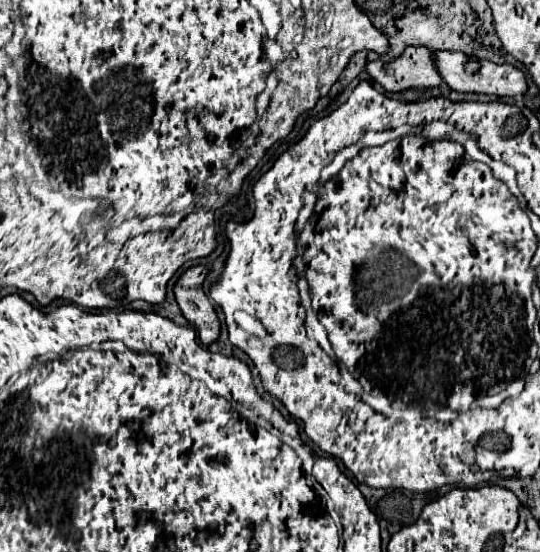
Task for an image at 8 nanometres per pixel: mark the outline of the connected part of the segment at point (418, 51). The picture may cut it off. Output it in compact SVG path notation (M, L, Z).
M407 48L401 58L389 64L369 62L369 76L385 90L397 94L409 88L437 88L443 78L435 68L435 60L429 48Z

